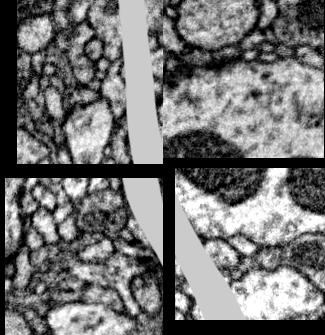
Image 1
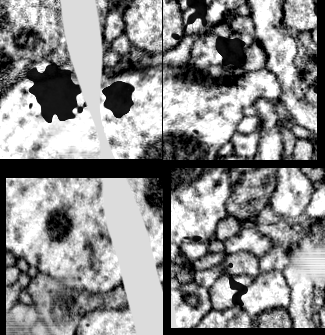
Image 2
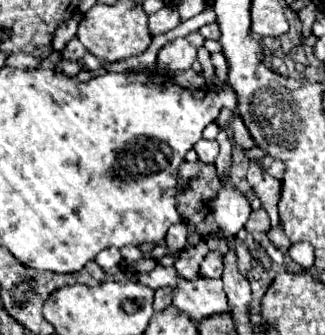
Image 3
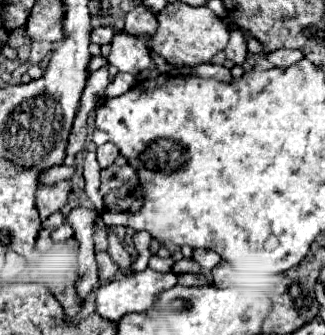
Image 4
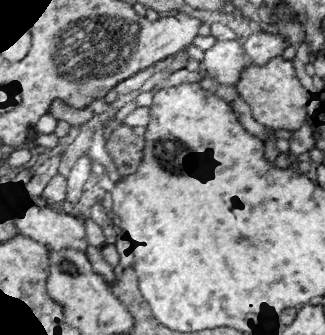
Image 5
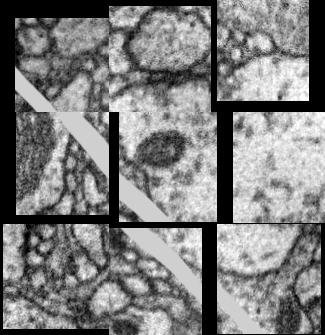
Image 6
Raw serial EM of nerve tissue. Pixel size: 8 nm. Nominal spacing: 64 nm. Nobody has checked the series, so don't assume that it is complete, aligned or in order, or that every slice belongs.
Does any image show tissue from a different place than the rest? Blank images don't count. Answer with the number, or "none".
none

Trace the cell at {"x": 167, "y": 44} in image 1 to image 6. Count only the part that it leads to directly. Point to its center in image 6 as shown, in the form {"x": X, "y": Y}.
{"x": 128, "y": 16}

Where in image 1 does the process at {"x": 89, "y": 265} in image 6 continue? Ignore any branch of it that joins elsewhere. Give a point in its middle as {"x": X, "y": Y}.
{"x": 96, "y": 294}

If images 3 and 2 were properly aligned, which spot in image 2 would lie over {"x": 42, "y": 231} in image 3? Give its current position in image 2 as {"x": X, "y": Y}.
{"x": 74, "y": 255}

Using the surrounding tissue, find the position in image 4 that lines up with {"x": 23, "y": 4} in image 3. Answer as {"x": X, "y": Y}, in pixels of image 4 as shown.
{"x": 283, "y": 3}

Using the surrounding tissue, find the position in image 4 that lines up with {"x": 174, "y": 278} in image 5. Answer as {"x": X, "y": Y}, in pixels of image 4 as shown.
{"x": 252, "y": 234}

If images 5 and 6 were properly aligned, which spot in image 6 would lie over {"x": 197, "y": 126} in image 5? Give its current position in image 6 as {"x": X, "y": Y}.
{"x": 159, "y": 115}

